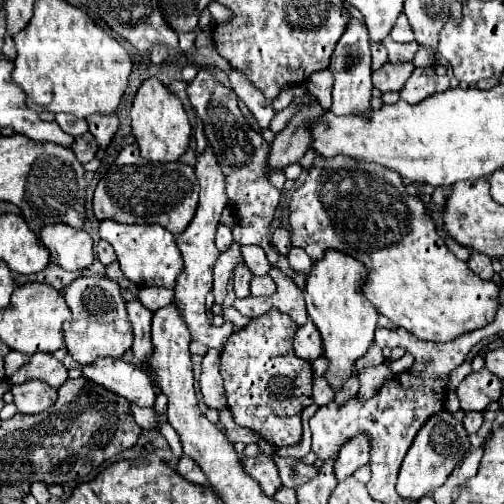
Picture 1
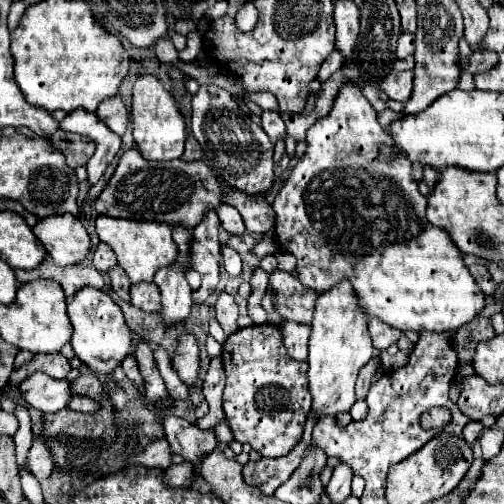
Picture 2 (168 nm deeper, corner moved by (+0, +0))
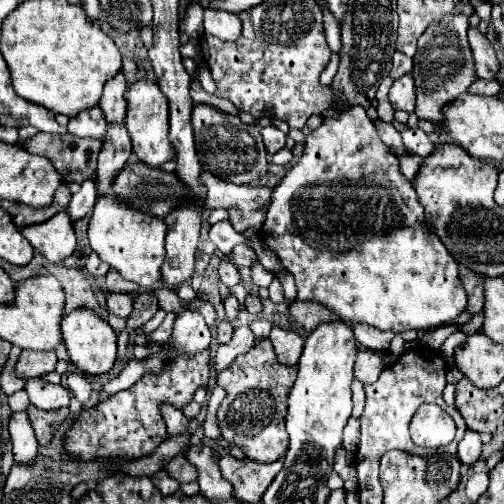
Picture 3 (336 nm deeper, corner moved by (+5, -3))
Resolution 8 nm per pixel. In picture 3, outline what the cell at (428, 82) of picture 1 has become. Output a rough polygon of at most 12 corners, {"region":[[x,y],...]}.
{"region":[[446,14],[418,38],[416,116],[440,120],[466,92],[468,16]]}

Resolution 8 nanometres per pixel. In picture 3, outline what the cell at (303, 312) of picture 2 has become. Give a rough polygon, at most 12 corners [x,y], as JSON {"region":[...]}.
{"region":[[294,300],[286,310],[306,332],[338,320],[326,306]]}

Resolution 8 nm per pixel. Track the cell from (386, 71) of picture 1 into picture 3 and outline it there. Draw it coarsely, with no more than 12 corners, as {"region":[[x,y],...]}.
{"region":[[410,74],[396,78],[390,92],[394,110],[412,112],[416,104]]}

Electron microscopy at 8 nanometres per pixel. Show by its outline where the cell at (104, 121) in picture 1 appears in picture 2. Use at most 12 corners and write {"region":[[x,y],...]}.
{"region":[[121,93],[97,107],[97,117],[123,135],[129,109]]}

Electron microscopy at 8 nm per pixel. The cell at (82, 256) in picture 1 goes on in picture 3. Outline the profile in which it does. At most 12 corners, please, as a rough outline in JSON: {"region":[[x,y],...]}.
{"region":[[66,212],[20,232],[50,262],[76,250]]}

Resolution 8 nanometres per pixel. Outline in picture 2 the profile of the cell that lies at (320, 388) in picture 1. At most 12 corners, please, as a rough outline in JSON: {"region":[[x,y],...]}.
{"region":[[311,431],[301,443],[279,459],[259,459],[243,465],[243,479],[263,495],[291,477],[299,465]]}

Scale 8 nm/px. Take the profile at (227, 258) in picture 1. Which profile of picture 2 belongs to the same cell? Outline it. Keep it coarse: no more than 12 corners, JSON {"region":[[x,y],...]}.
{"region":[[219,295],[217,321],[227,335],[237,331],[239,307],[231,295]]}

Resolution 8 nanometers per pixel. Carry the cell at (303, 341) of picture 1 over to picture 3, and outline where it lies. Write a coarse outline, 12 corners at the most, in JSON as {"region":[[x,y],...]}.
{"region":[[274,326],[268,338],[280,364],[298,364],[304,338]]}

